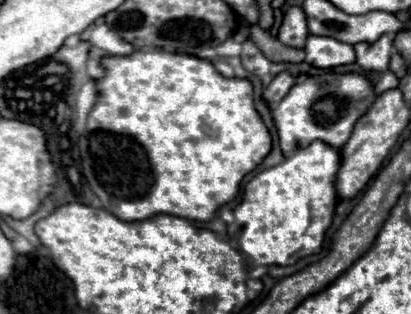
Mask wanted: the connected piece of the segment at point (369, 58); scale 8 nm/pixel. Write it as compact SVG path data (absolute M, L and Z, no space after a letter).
M383 34L375 44L355 44L357 64L367 72L385 72L389 68L389 58L393 52L393 34Z

